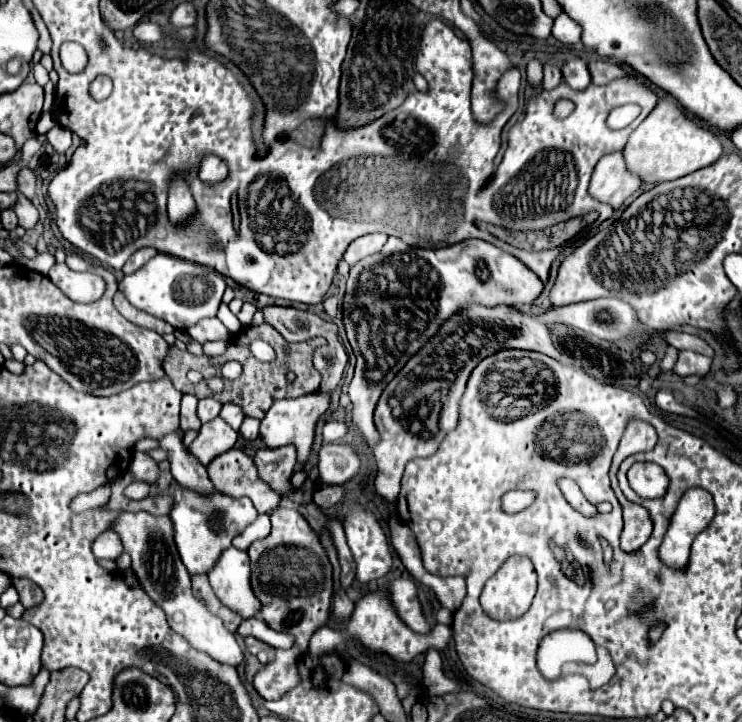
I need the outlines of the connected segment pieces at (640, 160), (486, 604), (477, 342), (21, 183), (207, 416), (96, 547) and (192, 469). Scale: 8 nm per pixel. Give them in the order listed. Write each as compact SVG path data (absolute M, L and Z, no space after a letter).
M667 96L659 100L653 112L635 128L623 154L627 168L641 176L643 182L667 182L711 166L721 158L723 146L709 128L695 122L673 96Z
M511 556L499 568L499 572L485 584L481 592L481 606L487 612L487 616L495 620L505 620L505 616L509 618L509 608L505 606L517 606L517 616L521 616L531 604L523 604L523 592L535 594L535 590L537 574L533 562L527 556Z
M467 304L441 324L437 334L399 370L399 374L387 384L379 404L375 408L375 426L381 434L381 442L375 446L377 458L377 492L387 498L399 494L399 482L403 468L413 458L427 458L437 452L439 444L459 422L459 400L465 392L469 374L487 356L507 350L535 350L551 358L559 358L561 352L553 346L549 334L547 314L529 314L513 306L483 306Z
M21 168L19 178L17 178L17 190L23 192L29 200L37 198L37 176L33 174L31 168Z
M203 398L203 400L199 400L197 416L199 416L201 422L209 422L209 420L213 420L219 412L221 412L221 402L217 402L215 398Z
M103 532L99 536L99 540L95 540L95 544L93 544L93 552L97 558L117 560L125 550L123 550L121 538L115 532Z
M179 430L157 438L157 442L159 442L159 448L167 452L169 470L181 486L199 488L199 492L207 492L207 488L213 488L207 476L207 468L183 446Z

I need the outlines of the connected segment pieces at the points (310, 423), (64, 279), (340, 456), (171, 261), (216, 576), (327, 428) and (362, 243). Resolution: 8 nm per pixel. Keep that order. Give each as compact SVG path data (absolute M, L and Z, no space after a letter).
M307 394L299 398L285 398L285 400L275 400L265 418L261 420L261 436L263 442L269 448L281 448L285 444L295 444L297 446L297 460L305 464L309 458L311 442L313 442L313 432L315 432L315 422L317 418L327 410L329 398L323 394Z
M55 264L51 268L51 280L75 302L95 302L105 292L105 280L91 272L73 272L67 264Z
M325 444L319 450L319 480L323 484L335 486L345 484L361 470L361 458L353 446Z
M157 254L143 268L119 282L119 290L135 308L169 322L177 330L191 328L201 318L215 316L225 288L225 278L213 268L199 266L195 262L187 262L169 254Z
M235 546L223 550L207 574L219 600L239 612L241 618L251 618L259 612L259 600L251 592L249 574L249 556L245 550L239 550Z
M327 422L321 430L321 436L323 436L323 442L335 442L339 440L343 434L345 434L345 422Z
M367 234L367 236L361 236L361 238L357 238L357 240L353 240L349 244L343 260L353 266L359 260L363 260L365 256L371 256L371 254L379 252L385 246L387 238L389 238L387 234Z

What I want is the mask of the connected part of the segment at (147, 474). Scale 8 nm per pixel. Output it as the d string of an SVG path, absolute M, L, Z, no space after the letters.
M135 452L135 454L133 454L131 472L135 474L137 480L143 480L143 482L153 482L153 480L157 480L157 476L159 476L157 464L155 464L145 452Z

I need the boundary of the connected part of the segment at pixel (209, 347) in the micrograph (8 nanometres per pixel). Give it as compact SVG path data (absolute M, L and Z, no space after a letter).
M209 341L203 344L203 351L208 356L217 356L225 353L228 341Z

